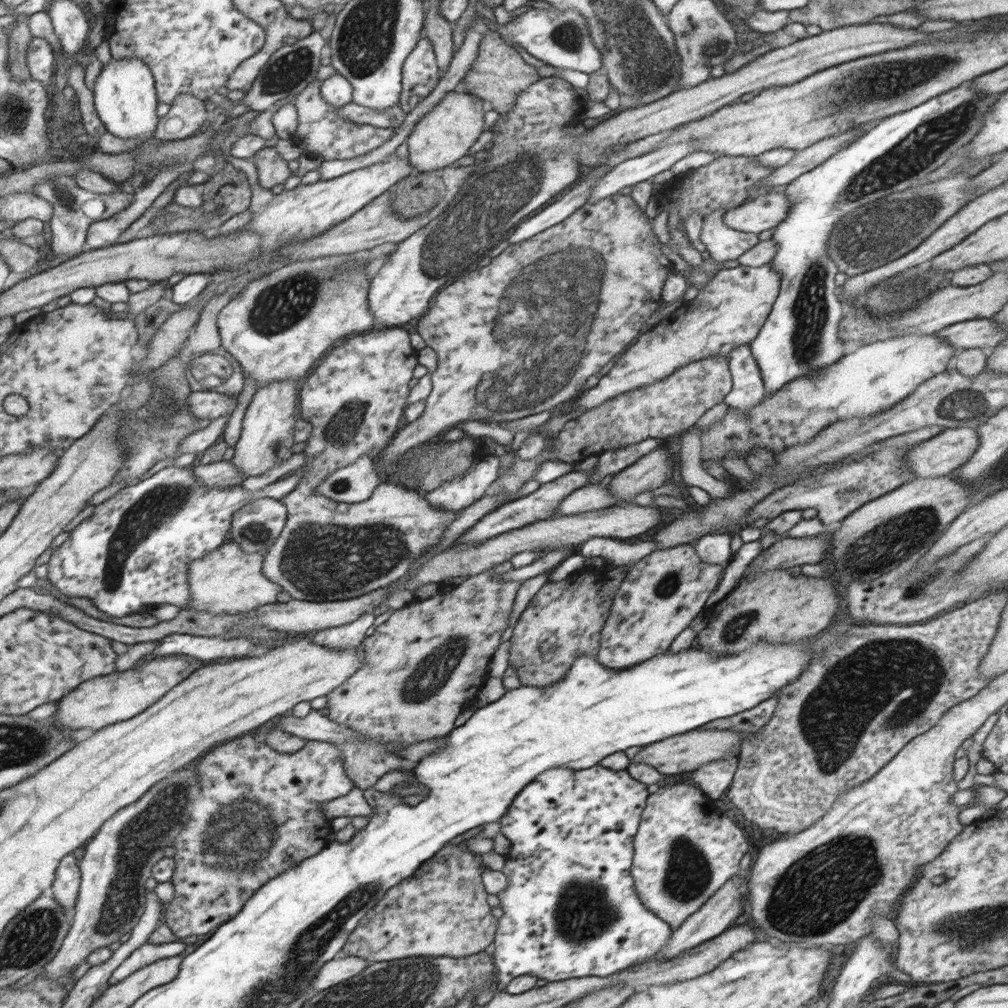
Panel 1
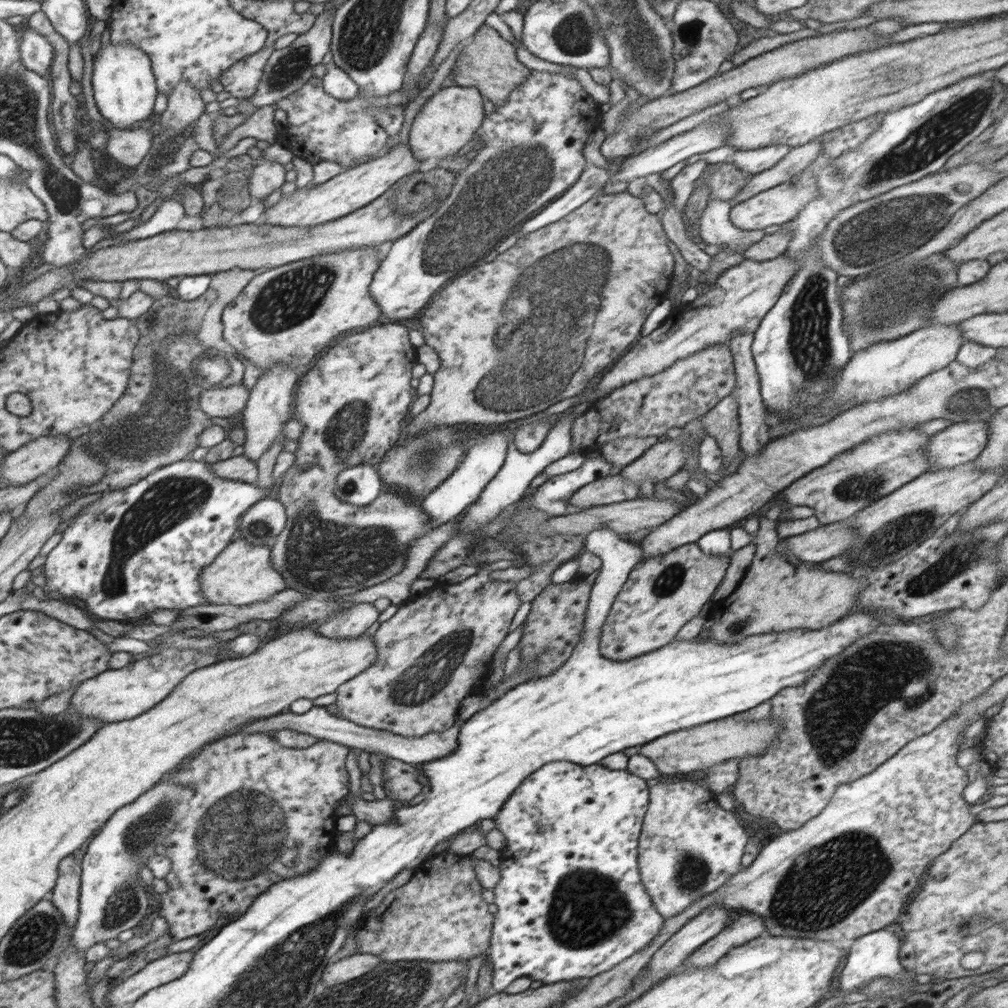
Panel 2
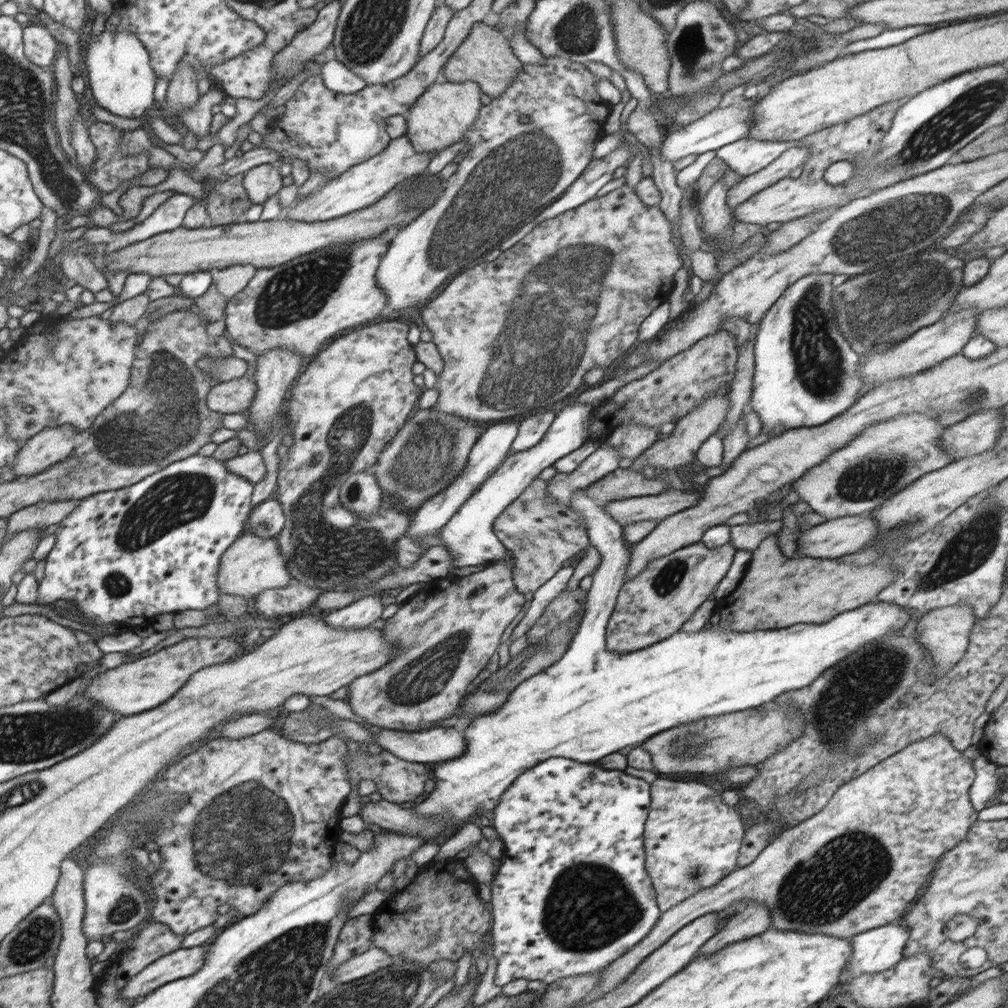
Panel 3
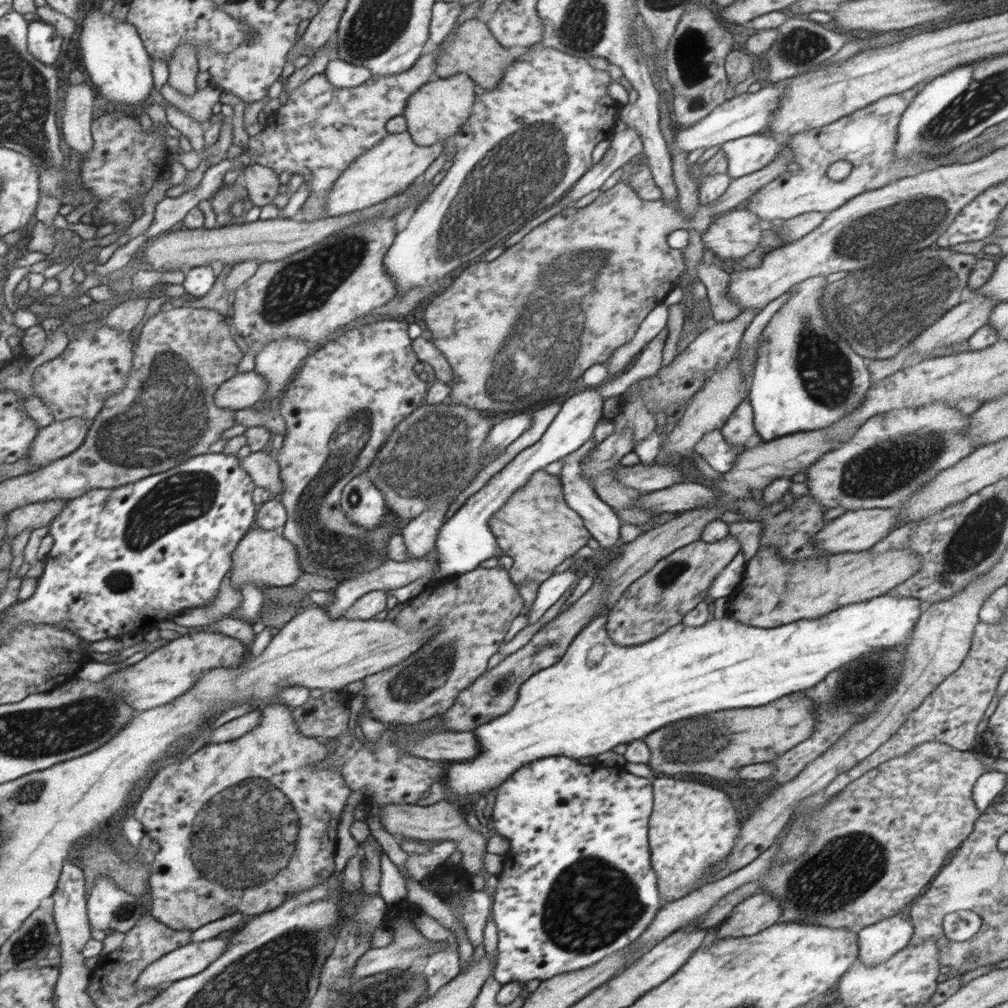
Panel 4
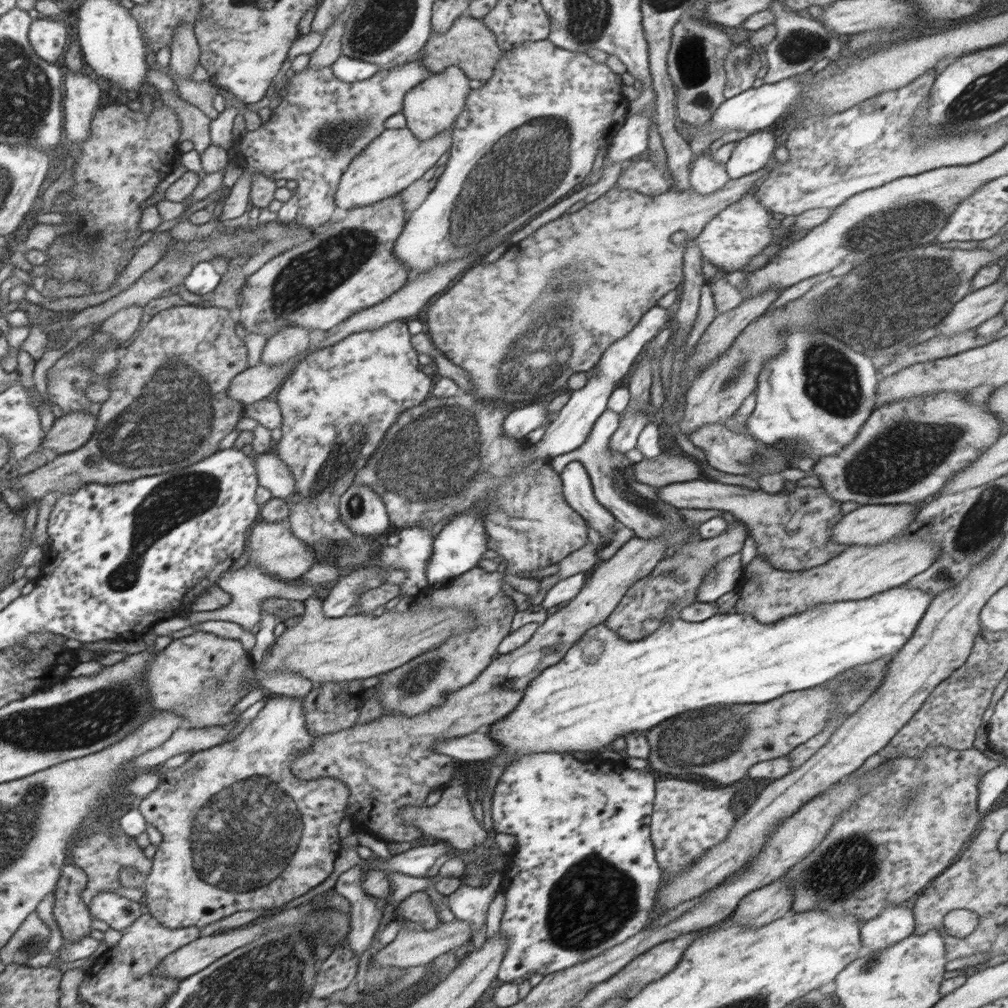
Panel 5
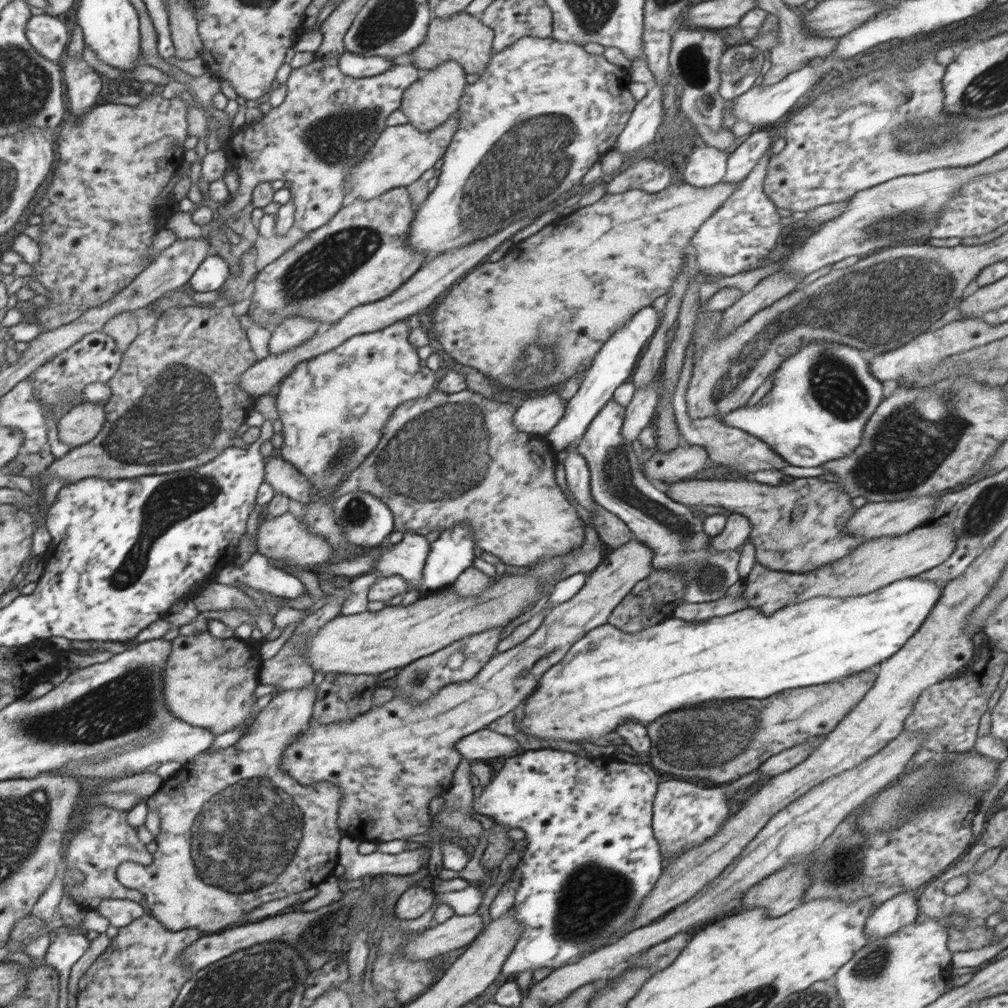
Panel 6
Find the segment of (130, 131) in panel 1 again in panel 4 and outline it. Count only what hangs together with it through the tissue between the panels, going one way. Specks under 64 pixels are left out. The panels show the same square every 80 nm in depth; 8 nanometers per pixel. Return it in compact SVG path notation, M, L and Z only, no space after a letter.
M98 8L87 12L80 32L81 62L90 75L95 92L116 106L138 106L152 92L152 62L137 27L116 24L112 16L100 14Z

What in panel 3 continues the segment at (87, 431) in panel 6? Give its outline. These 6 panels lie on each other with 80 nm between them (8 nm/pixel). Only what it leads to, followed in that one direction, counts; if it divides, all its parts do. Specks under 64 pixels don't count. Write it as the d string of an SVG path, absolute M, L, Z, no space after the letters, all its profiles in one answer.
M70 424L44 429L29 439L17 453L12 470L18 478L44 473L50 466L59 464L74 454L74 437L81 433Z

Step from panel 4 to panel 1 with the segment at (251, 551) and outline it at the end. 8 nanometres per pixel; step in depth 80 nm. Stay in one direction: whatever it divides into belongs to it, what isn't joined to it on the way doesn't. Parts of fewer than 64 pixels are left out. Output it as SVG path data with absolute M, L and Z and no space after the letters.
M226 542L212 554L192 562L189 566L189 596L188 604L182 608L205 610L212 614L237 614L249 612L265 604L276 603L276 595L283 588L275 582L270 582L262 574L264 554L246 553L242 546Z

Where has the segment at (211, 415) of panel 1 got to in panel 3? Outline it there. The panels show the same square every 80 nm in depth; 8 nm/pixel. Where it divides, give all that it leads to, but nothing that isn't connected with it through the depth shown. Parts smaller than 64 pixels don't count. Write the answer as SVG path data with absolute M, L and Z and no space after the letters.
M243 375L230 379L228 382L214 385L208 394L206 405L220 415L230 415L247 412L254 402L256 383Z

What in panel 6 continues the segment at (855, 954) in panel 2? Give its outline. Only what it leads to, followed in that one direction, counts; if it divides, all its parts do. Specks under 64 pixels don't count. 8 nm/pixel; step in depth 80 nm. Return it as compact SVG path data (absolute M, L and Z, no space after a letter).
M916 891L900 893L873 910L866 922L865 935L869 942L886 938L916 921L917 917L918 894Z

